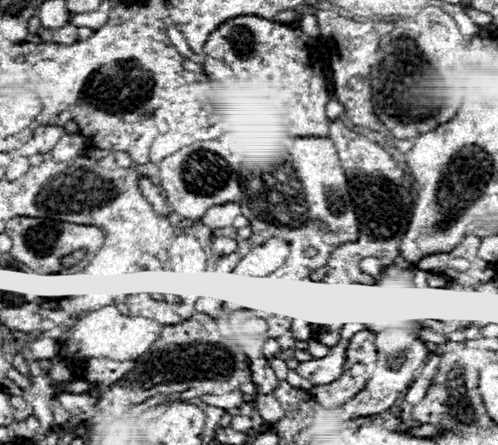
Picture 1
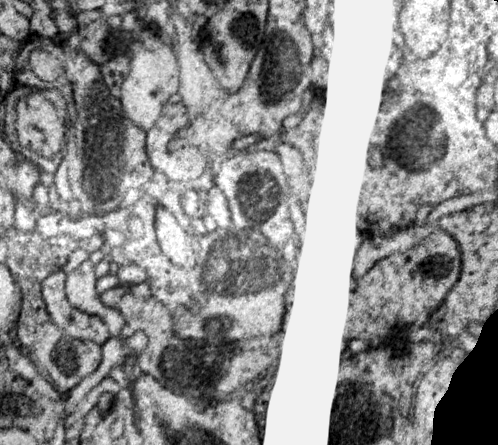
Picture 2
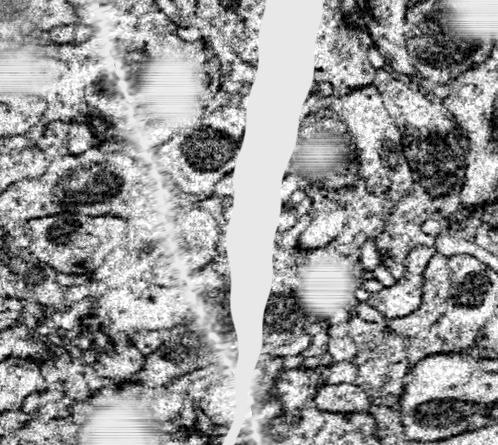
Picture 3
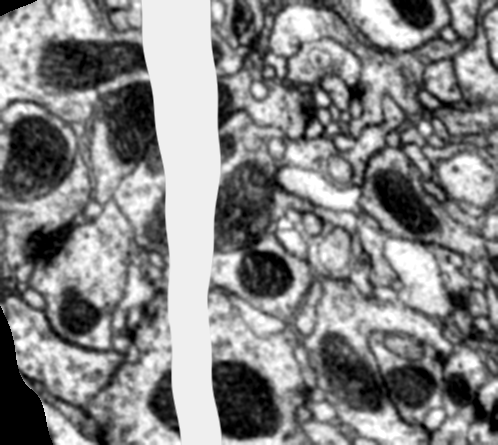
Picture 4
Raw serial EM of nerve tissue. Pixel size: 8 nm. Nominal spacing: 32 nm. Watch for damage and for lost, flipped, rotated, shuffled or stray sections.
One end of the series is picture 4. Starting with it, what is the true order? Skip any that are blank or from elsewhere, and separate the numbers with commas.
4, 1, 2, 3

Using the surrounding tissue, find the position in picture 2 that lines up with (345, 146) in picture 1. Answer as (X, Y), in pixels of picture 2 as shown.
(264, 346)

